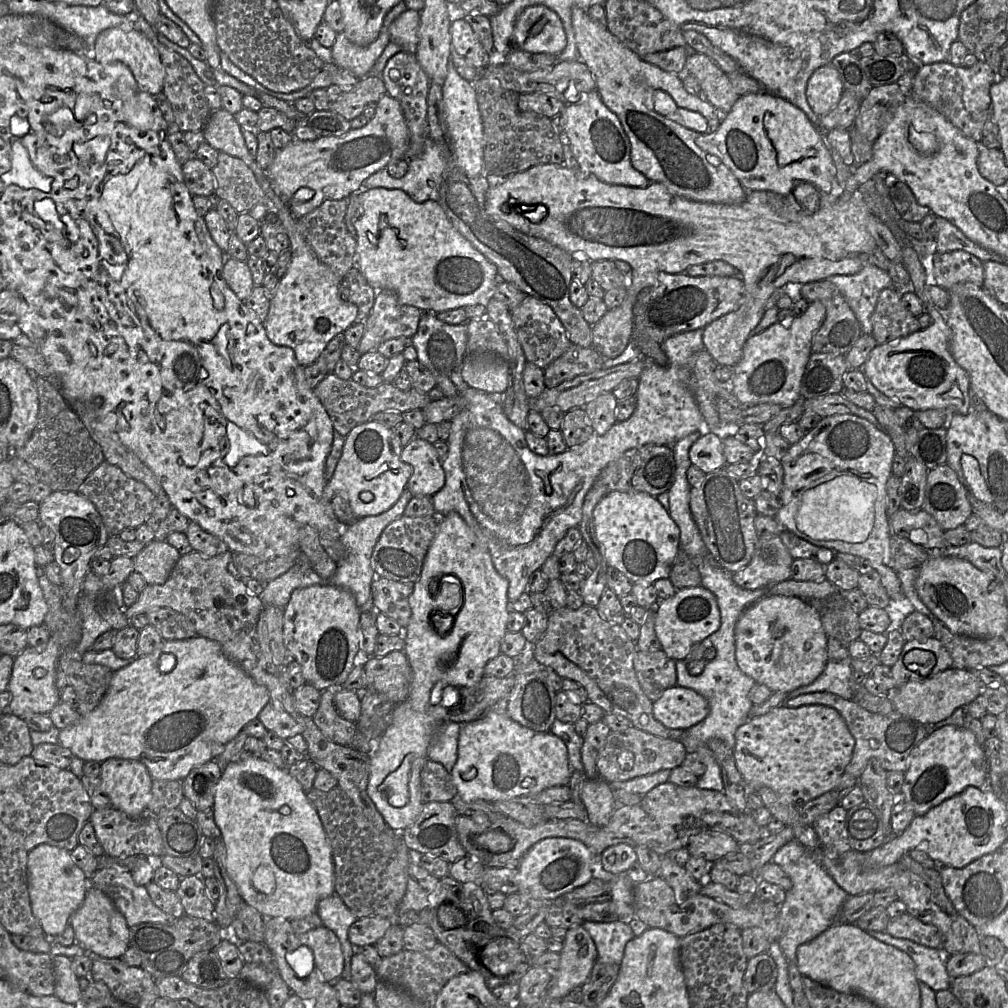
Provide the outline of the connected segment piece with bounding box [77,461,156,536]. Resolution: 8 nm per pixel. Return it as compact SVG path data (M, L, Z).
M102 462L84 480L77 491L96 508L109 536L118 536L126 528L137 528L153 512L155 495L143 483L131 478L117 466Z

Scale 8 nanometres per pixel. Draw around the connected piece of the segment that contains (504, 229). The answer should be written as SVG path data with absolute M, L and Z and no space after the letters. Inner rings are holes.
M451 156L442 173L438 203L455 229L496 266L499 281L511 283L527 296L550 306L566 329L571 344L591 347L592 326L569 298L572 254L545 240L518 232L504 221L491 220L484 209L488 189L489 181L485 175L468 176Z

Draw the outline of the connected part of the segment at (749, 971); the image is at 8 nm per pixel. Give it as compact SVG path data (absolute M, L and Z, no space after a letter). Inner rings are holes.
M763 952L748 959L743 976L743 987L748 994L774 989L776 978L775 962L767 952Z

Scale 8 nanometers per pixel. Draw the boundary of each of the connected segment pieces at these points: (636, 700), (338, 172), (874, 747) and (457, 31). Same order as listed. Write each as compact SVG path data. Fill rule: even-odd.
M583 604L578 609L568 607L553 609L548 614L547 628L542 637L534 644L534 658L542 665L552 668L562 678L580 683L587 692L588 702L601 707L605 713L626 717L632 726L661 738L681 739L685 730L671 729L653 716L653 702L641 688L634 670L634 655L637 651L632 641L618 624L602 619L596 607Z
M385 93L377 102L374 116L368 123L357 129L350 129L341 136L318 137L313 141L293 140L284 148L276 150L275 156L266 171L266 176L289 205L297 219L319 207L326 200L348 198L352 192L362 189L362 183L369 176L390 163L405 158L409 145L409 130L405 122L402 107L395 98Z
M812 692L801 694L794 698L787 699L783 704L787 707L799 707L803 705L821 704L830 706L839 712L839 714L846 722L850 733L855 739L855 746L852 758L849 764L846 766L845 772L855 777L857 779L857 784L858 778L865 770L868 761L873 758L877 759L880 762L881 766L887 771L900 771L905 773L909 766L909 755L911 754L911 752L915 748L917 748L918 745L935 730L935 726L928 727L927 724L920 723L919 721L905 716L895 710L887 715L869 712L855 702L853 702L852 700L844 699L830 692Z
M463 18L456 19L451 24L451 44L474 68L482 69L489 64L491 52L487 52L471 25Z

